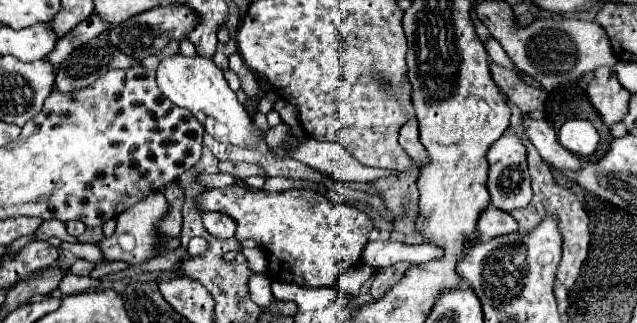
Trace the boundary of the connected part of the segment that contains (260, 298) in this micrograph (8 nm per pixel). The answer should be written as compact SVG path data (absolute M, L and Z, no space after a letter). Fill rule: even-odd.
M251 275L247 285L249 285L251 301L257 303L259 307L267 307L269 303L275 301L275 297L271 293L271 279L267 275Z

